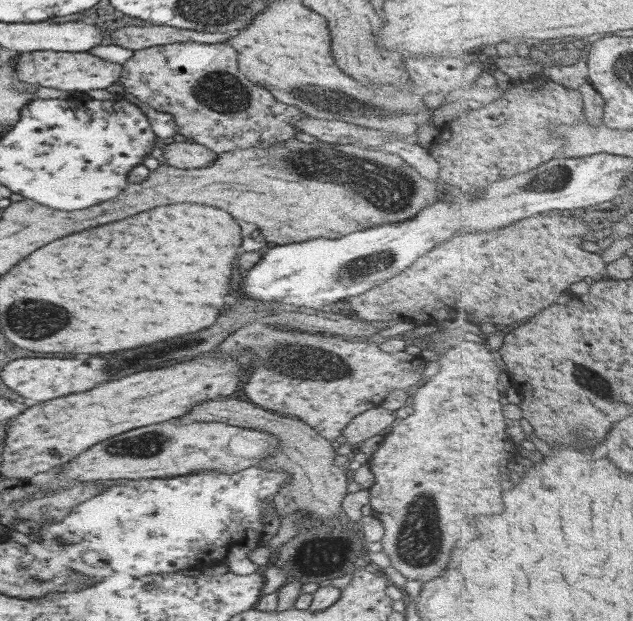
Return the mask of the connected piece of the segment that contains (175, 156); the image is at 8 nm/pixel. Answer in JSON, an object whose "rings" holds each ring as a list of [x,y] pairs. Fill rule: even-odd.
{"rings":[[[173,142],[165,145],[162,151],[167,165],[177,169],[201,169],[209,167],[216,157],[214,151],[195,142]]]}

